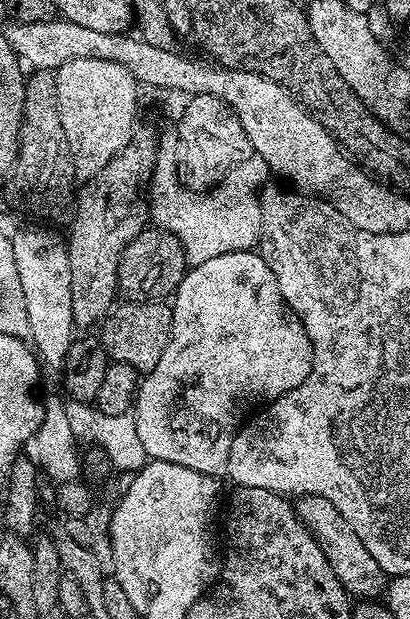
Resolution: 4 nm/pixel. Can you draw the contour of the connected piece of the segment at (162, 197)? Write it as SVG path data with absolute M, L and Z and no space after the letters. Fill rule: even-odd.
M161 143L157 146L157 162L147 186L149 216L156 228L166 229L168 233L175 235L175 239L179 239L186 262L190 266L207 263L207 259L215 259L215 255L227 255L231 251L244 249L252 250L261 239L261 190L265 188L270 177L265 160L254 155L239 163L216 187L204 193L195 193L192 189L186 189L177 177L176 148L172 144L169 146Z

